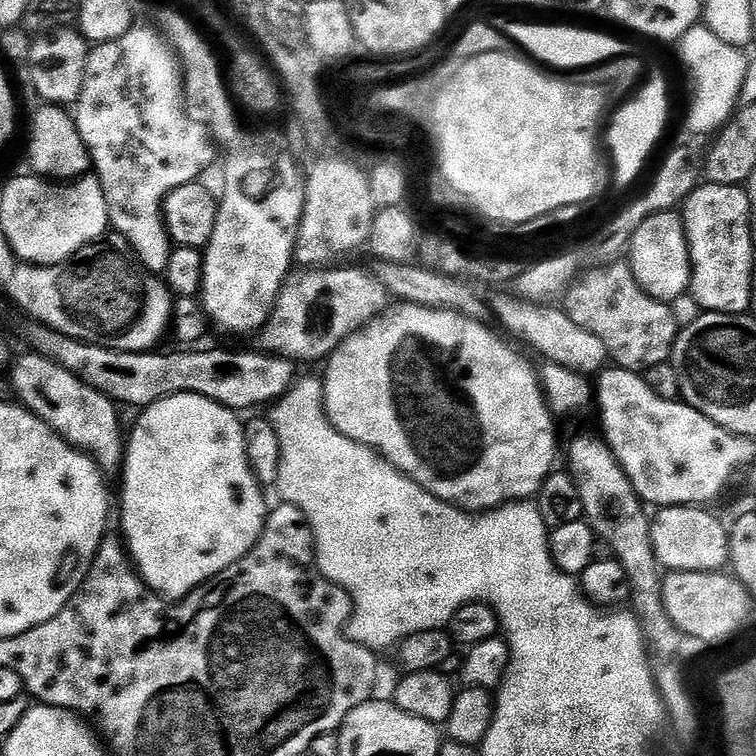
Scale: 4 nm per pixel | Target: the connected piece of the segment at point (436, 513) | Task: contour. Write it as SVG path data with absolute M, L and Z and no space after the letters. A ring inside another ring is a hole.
M319 375L304 376L293 383L292 387L271 405L270 422L274 426L274 434L278 434L280 443L280 469L276 475L275 491L280 491L279 499L285 504L292 504L304 512L304 519L312 530L312 542L316 546L316 567L332 584L336 584L352 600L352 616L348 619L346 631L348 637L358 642L364 648L381 650L380 648L395 649L400 641L408 636L419 637L419 632L432 634L436 628L451 625L455 614L461 607L473 601L486 603L496 612L499 620L499 631L505 641L522 636L532 626L532 604L548 604L548 592L552 578L560 573L556 563L552 561L552 551L548 548L550 529L545 524L539 510L535 506L529 507L526 524L522 524L523 505L518 502L508 502L499 508L493 508L483 514L469 514L465 509L456 507L439 500L433 492L426 491L420 484L416 484L403 472L393 468L379 452L346 438L336 431L328 422L328 414L324 411L324 381Z

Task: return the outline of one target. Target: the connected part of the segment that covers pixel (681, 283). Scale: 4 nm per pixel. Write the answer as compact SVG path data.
M675 211L655 212L652 216L647 216L632 231L628 246L627 263L638 286L642 286L646 294L655 300L671 302L687 293L688 283L692 281L692 263L688 253L688 239L684 233L684 221Z

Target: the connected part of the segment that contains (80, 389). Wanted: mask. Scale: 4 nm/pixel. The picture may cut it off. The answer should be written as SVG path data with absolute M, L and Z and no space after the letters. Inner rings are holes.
M24 356L14 364L11 368L12 388L17 396L15 399L73 448L91 454L101 472L119 473L126 451L126 440L123 435L120 437L120 416L116 413L118 408L114 401L89 384L84 384L79 376L67 372L62 365L47 356Z

